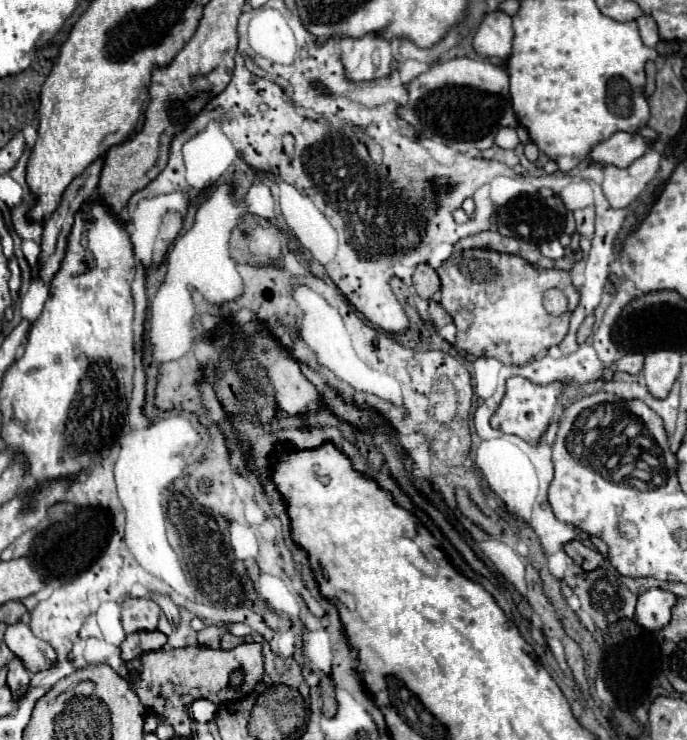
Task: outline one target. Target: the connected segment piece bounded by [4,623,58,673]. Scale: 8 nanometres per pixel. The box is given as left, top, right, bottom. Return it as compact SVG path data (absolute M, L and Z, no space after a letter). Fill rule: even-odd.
M26 623L8 625L4 641L18 659L24 659L24 667L28 667L30 673L40 673L44 669L50 669L58 661L54 647L36 637Z

